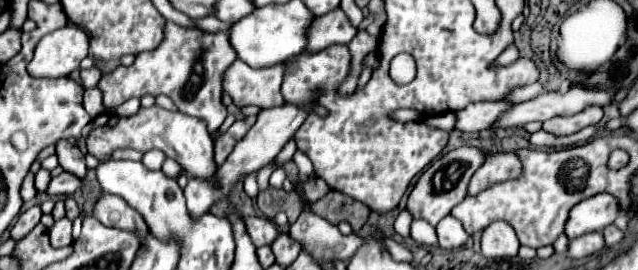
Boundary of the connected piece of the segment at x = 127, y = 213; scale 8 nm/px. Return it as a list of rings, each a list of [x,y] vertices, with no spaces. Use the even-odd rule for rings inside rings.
[[[100,193],[100,197],[96,199],[96,203],[92,207],[92,213],[106,227],[136,231],[140,235],[142,243],[148,235],[148,227],[146,227],[142,215],[136,209],[128,207],[128,203],[124,203],[124,199],[120,199],[118,195]]]

